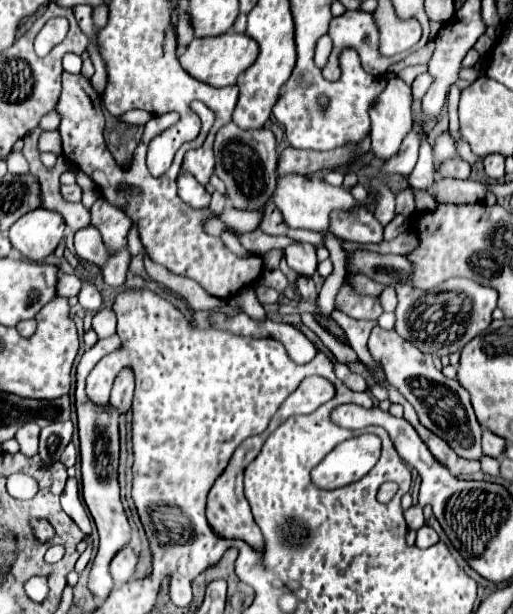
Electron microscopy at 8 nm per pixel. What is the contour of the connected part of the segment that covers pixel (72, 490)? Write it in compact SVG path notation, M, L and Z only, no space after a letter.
M69 477L69 481L67 481L67 487L61 495L61 507L77 523L77 527L85 533L85 537L89 537L91 521L89 521L89 515L81 503L81 499L79 499L79 483L75 477Z

